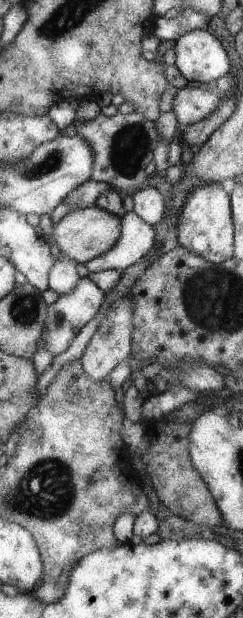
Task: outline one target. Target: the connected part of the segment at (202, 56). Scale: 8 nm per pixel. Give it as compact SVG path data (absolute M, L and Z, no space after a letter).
M193 29L184 32L174 49L174 65L187 82L212 83L227 75L227 54L221 42L208 29Z

